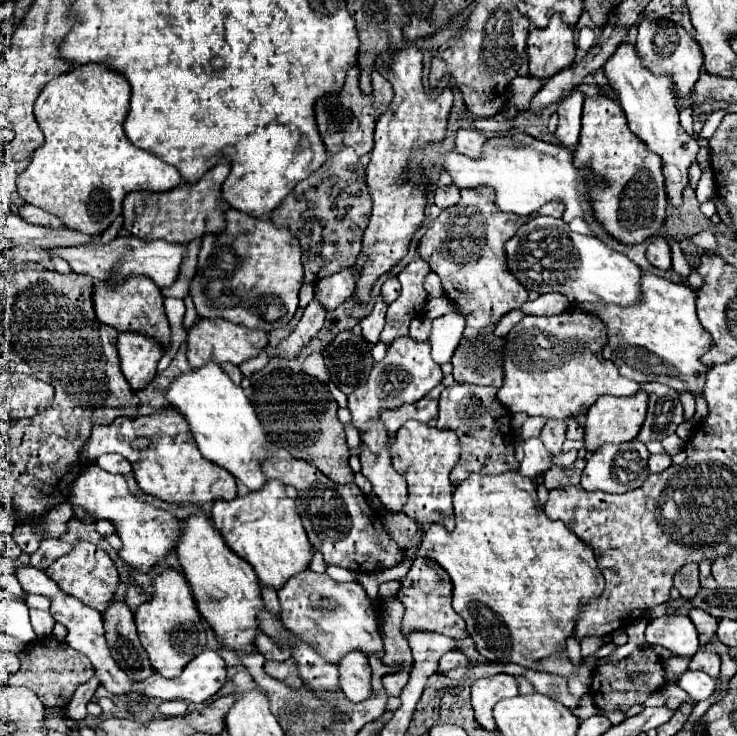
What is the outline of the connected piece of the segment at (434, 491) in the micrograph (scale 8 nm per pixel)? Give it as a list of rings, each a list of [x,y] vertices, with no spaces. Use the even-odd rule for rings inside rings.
[[[408,421],[396,433],[396,439],[390,447],[390,455],[394,469],[402,473],[408,483],[408,503],[404,505],[404,513],[422,525],[440,523],[446,529],[454,529],[452,483],[448,475],[460,457],[460,445],[456,433],[440,431],[418,421]]]

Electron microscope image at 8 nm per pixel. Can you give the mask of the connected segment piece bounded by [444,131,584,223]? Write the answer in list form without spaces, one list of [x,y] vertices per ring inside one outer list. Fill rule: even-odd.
[[[510,131],[504,137],[488,139],[484,145],[486,157],[470,159],[456,151],[444,155],[444,171],[452,175],[456,187],[478,187],[490,185],[498,193],[498,207],[516,215],[532,215],[544,203],[560,199],[566,205],[562,220],[570,223],[574,217],[580,217],[580,185],[582,173],[572,163],[572,151],[538,141],[526,133]]]

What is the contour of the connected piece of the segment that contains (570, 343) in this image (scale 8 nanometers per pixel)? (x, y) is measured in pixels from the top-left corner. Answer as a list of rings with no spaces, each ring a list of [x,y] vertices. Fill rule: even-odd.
[[[574,307],[556,317],[526,315],[506,337],[504,385],[498,389],[500,403],[512,413],[566,421],[594,405],[600,395],[630,397],[638,393],[640,383],[622,377],[618,367],[602,357],[606,327],[598,317],[592,319],[594,315],[574,311]]]

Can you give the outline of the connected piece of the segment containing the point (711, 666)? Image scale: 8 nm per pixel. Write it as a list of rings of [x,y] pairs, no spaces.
[[[698,651],[690,661],[690,669],[704,671],[712,677],[718,677],[720,675],[720,657],[710,651]]]

